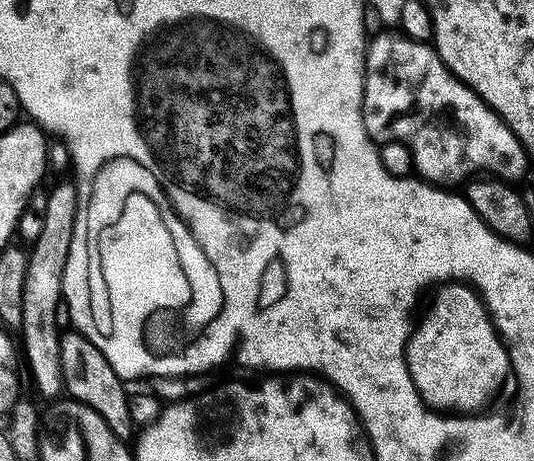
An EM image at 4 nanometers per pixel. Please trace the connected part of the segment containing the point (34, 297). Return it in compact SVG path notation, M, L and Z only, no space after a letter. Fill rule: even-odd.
M60 181L53 189L47 190L48 198L46 199L46 209L43 212L42 232L39 233L38 239L31 242L30 245L28 274L26 275L26 287L22 299L22 323L20 325L22 332L24 332L22 355L23 358L25 355L28 359L28 369L32 372L32 381L36 384L37 391L44 397L56 397L59 393L63 394L66 389L62 373L62 351L60 350L62 330L56 326L56 308L62 299L66 259L70 255L70 239L74 239L74 223L82 204L81 190L78 188L77 182L72 181Z

